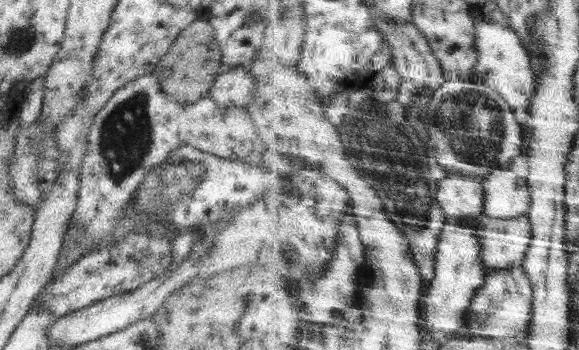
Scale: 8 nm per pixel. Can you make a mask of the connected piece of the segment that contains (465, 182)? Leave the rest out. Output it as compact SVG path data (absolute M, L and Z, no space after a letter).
M449 174L439 181L437 200L441 202L448 220L479 216L486 211L486 185L469 175Z

